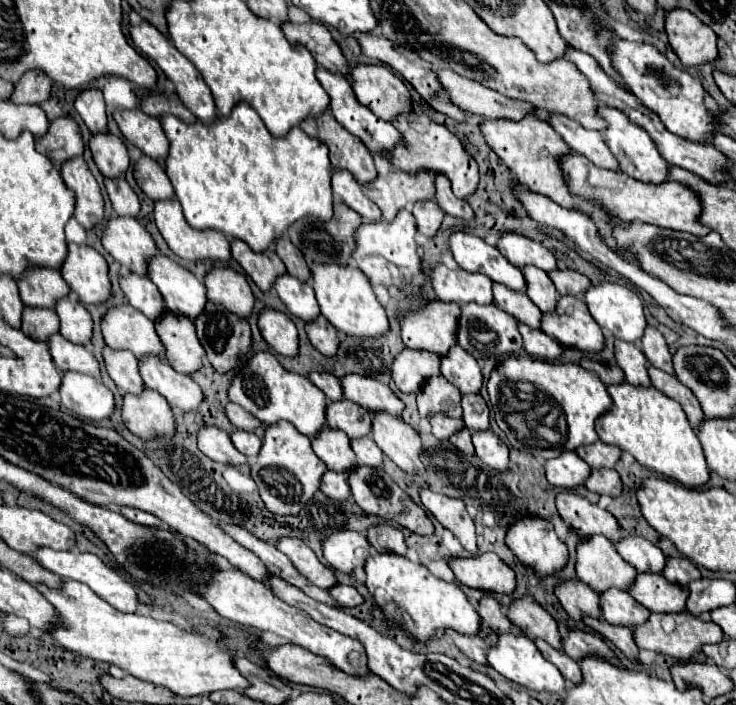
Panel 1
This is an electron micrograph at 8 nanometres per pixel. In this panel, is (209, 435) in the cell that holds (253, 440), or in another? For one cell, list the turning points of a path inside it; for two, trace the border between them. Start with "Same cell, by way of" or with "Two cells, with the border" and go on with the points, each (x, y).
Two cells, with the border (231, 433), (232, 444), (238, 449), (238, 452), (247, 456), (250, 460)

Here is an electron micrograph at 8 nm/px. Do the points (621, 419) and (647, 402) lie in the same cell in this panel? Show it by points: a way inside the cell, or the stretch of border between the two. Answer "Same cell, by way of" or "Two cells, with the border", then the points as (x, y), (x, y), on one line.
Same cell, by way of (640, 431)

